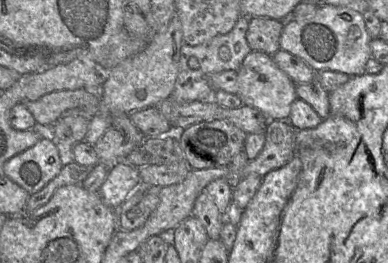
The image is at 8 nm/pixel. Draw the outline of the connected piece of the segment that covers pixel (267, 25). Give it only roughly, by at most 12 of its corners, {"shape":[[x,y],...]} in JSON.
{"shape":[[248,17],[252,51],[273,56],[280,48],[284,21]]}

